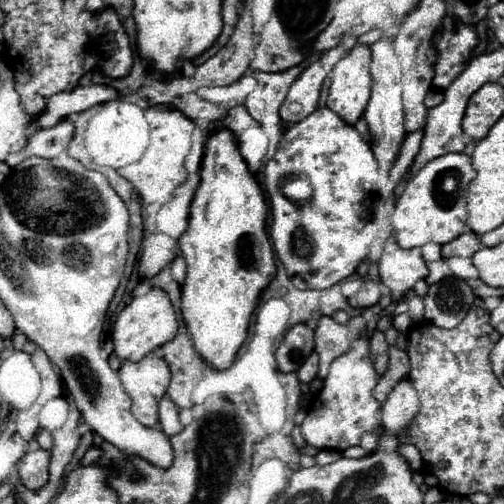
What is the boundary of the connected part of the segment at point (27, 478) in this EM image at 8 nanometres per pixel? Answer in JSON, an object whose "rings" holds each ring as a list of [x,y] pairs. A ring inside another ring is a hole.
{"rings":[[[38,448],[34,452],[26,452],[24,458],[18,462],[18,474],[26,488],[38,492],[48,484],[48,462],[50,452]]]}

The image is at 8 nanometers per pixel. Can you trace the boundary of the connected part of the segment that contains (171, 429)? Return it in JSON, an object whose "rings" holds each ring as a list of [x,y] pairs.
{"rings":[[[164,396],[158,402],[158,420],[160,420],[160,428],[166,436],[174,436],[182,430],[182,424],[178,420],[178,408],[168,396]]]}

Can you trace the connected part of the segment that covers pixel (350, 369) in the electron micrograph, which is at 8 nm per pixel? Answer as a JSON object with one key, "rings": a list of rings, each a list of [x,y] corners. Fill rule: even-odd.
{"rings":[[[362,316],[348,320],[350,328],[358,332],[358,338],[352,340],[352,348],[346,354],[330,364],[330,374],[324,380],[324,388],[314,396],[306,420],[300,426],[304,440],[318,450],[344,452],[350,446],[358,446],[360,436],[364,432],[374,432],[380,424],[380,404],[372,396],[372,390],[378,384],[378,374],[368,354],[368,334],[364,322],[366,320]]]}

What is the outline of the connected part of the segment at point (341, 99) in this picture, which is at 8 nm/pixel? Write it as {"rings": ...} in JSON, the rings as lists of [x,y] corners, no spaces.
{"rings":[[[354,46],[332,70],[328,108],[354,126],[370,100],[370,50]]]}

